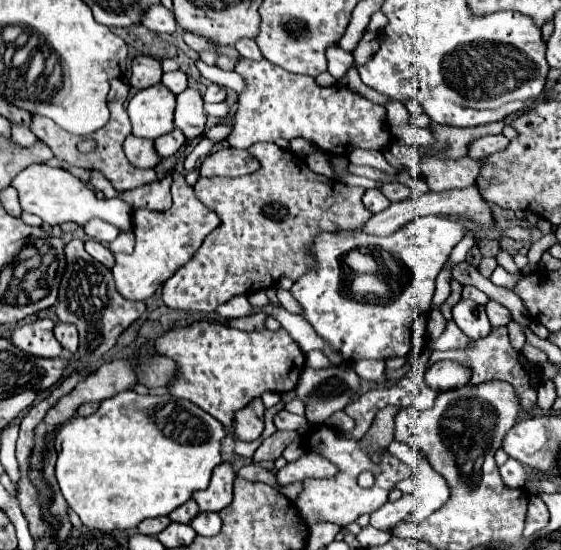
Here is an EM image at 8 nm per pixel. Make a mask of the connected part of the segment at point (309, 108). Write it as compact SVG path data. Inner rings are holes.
M240 59L234 71L246 83L234 113L232 133L228 135L228 143L234 149L248 149L258 141L304 137L328 155L348 157L352 149L380 151L390 143L386 109L350 91L346 85L320 87L312 77L288 73L278 65L270 65L266 59Z

